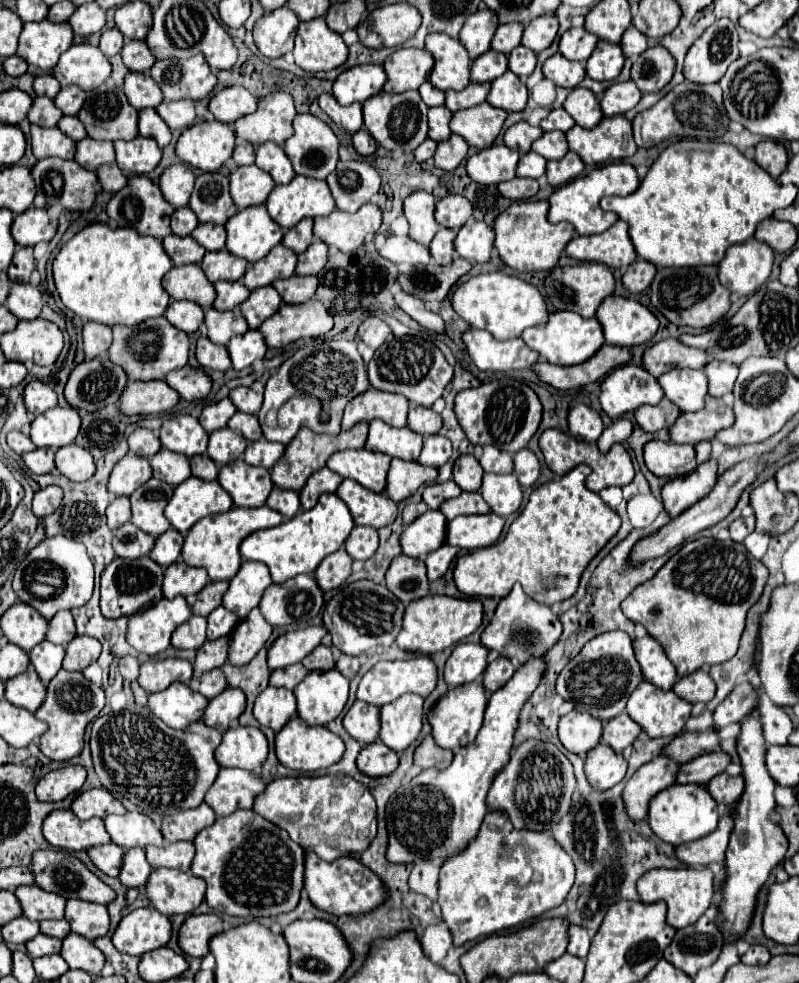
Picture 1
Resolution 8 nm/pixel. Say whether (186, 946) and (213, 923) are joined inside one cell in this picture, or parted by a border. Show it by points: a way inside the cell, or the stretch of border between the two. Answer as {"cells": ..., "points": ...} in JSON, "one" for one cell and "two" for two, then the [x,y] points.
{"cells":"one","points":[[202,937]]}

